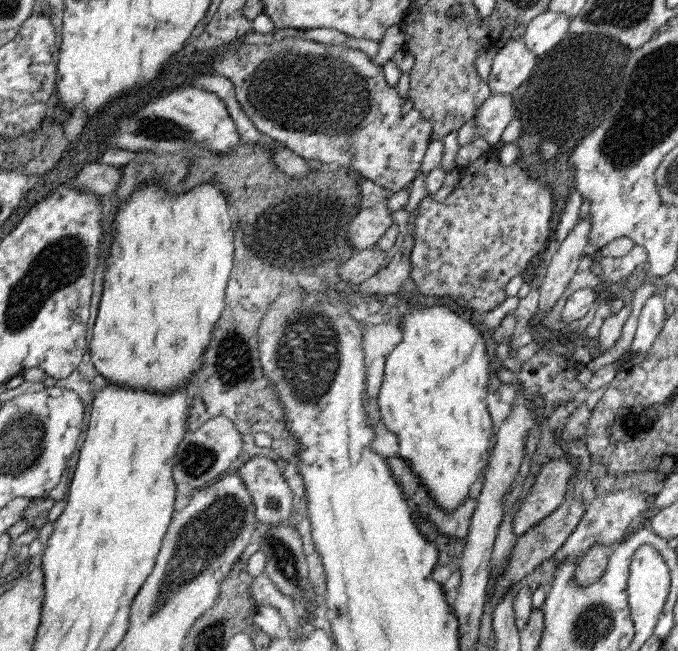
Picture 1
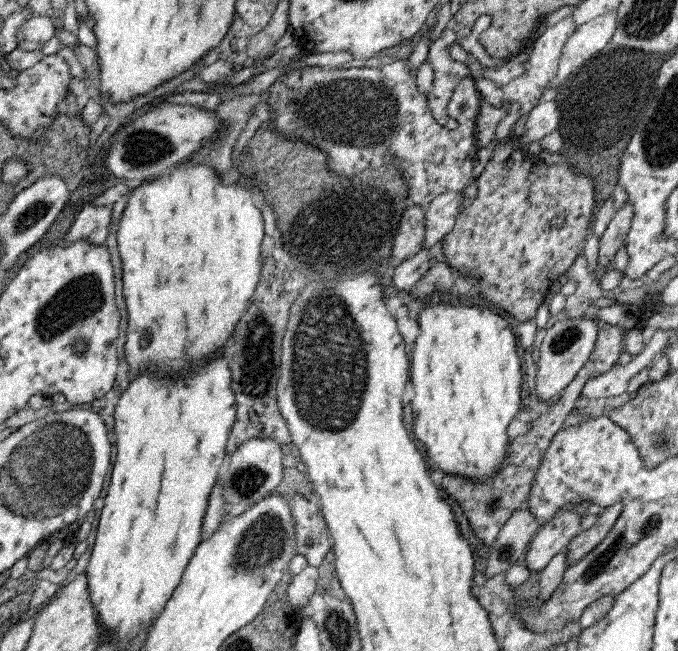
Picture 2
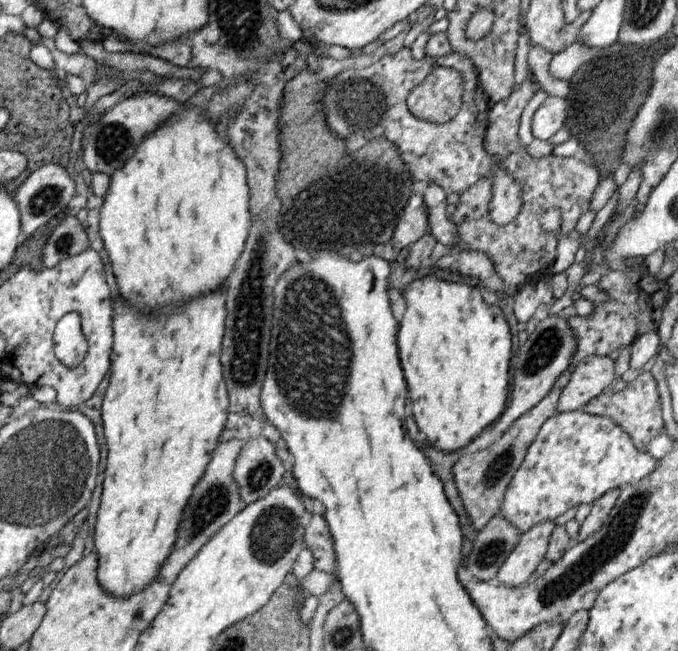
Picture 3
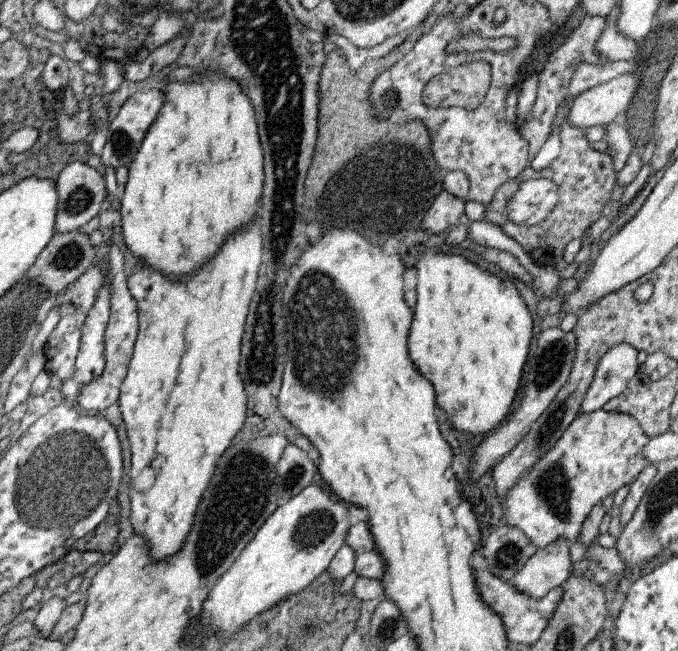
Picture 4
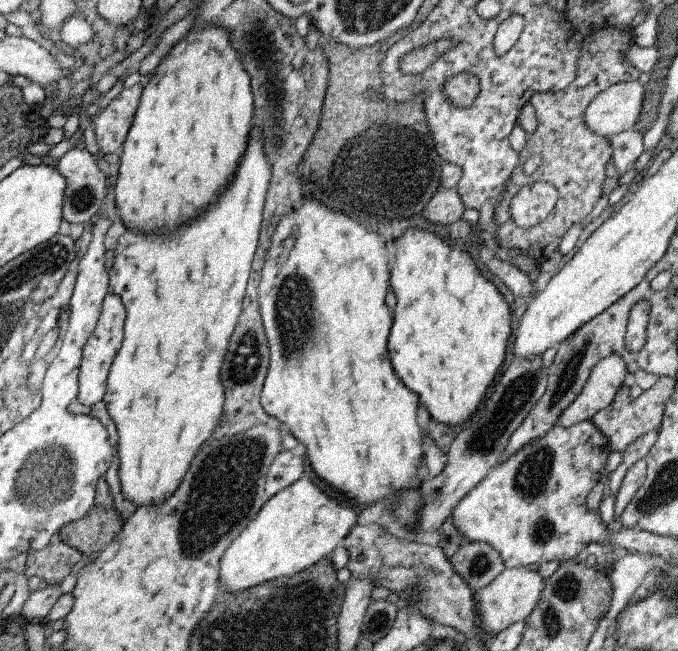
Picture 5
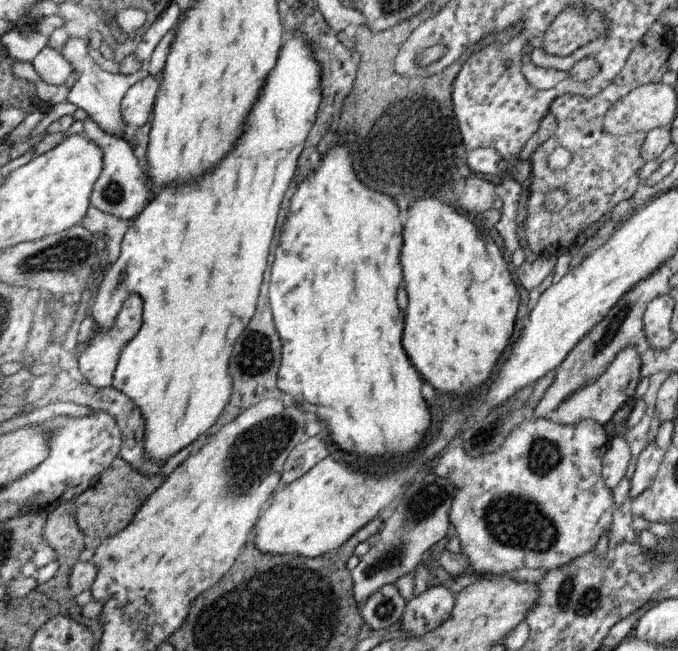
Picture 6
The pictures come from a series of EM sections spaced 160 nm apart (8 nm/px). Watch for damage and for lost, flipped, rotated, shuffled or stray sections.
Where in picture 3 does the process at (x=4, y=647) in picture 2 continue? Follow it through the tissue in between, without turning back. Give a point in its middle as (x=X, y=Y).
(x=20, y=627)

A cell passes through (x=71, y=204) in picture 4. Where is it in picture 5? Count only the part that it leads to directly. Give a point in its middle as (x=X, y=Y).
(x=86, y=192)

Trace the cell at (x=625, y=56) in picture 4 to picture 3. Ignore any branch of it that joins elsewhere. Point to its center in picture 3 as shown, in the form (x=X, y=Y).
(x=563, y=65)

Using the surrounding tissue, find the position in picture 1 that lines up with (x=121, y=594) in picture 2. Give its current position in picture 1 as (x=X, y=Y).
(x=89, y=571)

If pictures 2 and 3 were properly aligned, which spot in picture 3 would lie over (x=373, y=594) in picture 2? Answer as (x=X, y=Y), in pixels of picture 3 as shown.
(x=366, y=591)

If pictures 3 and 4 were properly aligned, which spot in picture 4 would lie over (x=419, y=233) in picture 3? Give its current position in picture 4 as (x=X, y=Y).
(x=440, y=232)

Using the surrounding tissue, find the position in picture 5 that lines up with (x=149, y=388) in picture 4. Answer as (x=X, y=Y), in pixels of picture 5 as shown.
(x=135, y=385)

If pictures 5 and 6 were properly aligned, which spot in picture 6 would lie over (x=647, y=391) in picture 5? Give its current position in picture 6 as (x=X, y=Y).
(x=662, y=392)

